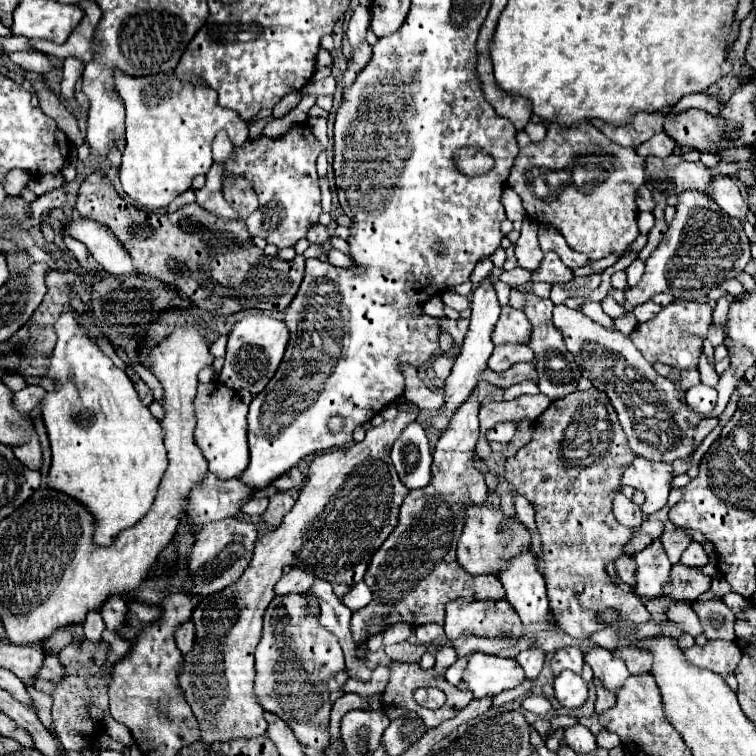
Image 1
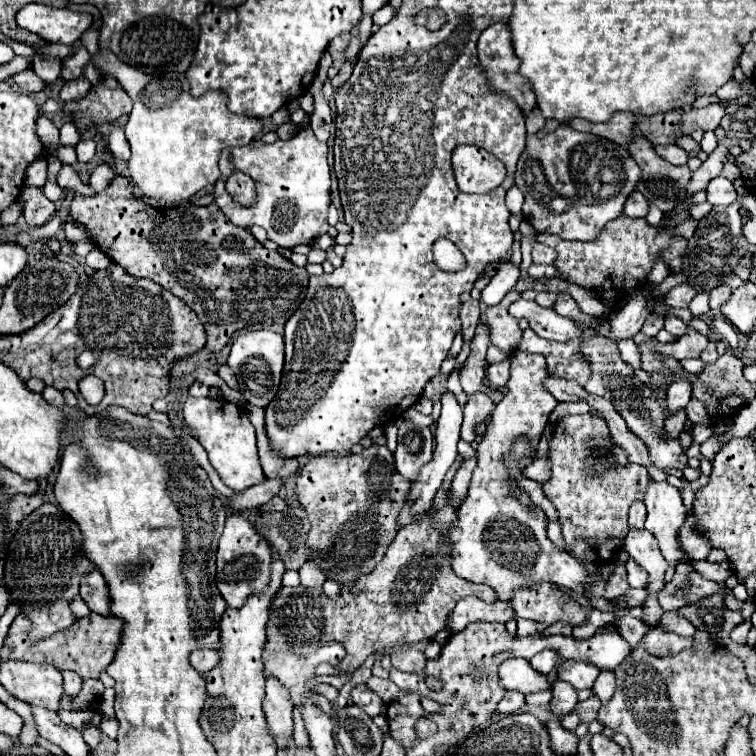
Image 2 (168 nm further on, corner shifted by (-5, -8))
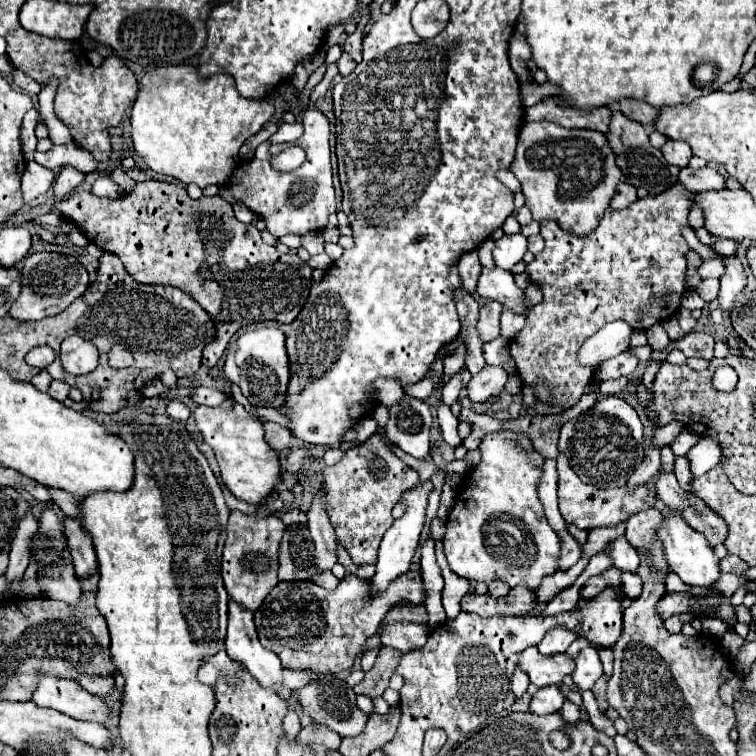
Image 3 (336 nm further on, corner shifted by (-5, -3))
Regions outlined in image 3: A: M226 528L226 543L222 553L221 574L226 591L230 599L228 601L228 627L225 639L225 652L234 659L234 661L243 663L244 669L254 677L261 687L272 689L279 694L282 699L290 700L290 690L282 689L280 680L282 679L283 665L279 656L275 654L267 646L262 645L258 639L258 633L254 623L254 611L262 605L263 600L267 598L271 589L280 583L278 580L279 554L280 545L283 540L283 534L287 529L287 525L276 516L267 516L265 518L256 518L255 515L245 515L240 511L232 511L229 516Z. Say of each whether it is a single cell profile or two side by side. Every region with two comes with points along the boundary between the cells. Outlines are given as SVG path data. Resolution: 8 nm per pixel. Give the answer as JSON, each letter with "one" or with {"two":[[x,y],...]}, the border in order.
{"A":{"two":[[230,598],[232,597],[253,612]]}}

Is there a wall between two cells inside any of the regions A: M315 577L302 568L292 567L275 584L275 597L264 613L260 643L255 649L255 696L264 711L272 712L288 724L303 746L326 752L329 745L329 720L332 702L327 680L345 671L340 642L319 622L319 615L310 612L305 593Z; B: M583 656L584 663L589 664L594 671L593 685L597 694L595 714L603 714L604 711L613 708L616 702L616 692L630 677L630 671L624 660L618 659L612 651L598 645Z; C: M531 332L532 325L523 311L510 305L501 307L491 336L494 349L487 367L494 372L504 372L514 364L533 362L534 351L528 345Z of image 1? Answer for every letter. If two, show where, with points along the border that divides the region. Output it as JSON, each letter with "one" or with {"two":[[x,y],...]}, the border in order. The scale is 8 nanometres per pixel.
{"A":{"two":[[303,594],[289,593],[275,595]]},"B":{"two":[[595,678],[597,677],[604,687],[615,693]]},"C":{"two":[[527,344],[504,342],[494,345]]}}

